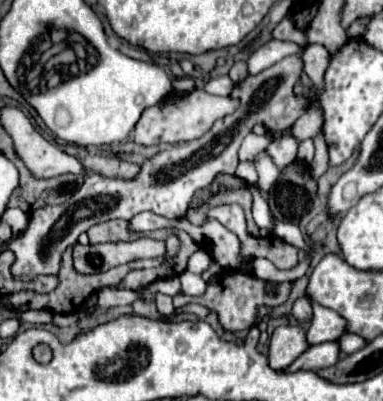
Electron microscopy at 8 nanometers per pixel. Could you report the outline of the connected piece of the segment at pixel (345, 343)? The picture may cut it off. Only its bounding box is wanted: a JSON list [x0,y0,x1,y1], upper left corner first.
[338,334,366,354]

